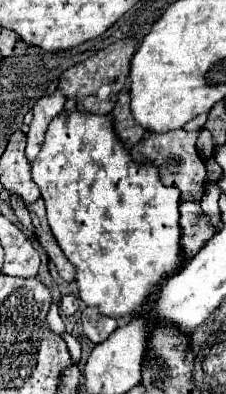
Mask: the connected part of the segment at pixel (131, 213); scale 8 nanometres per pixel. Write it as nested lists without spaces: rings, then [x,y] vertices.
[[[72,110],[70,116],[60,114],[56,118],[54,124],[48,126],[46,130],[46,140],[44,146],[38,154],[38,158],[32,162],[32,180],[38,184],[42,198],[46,202],[46,212],[48,212],[48,224],[52,228],[52,234],[58,240],[58,246],[62,248],[62,252],[66,254],[66,258],[74,264],[76,268],[76,286],[80,292],[80,298],[86,306],[98,306],[100,314],[122,320],[126,316],[130,316],[132,312],[140,310],[142,304],[150,298],[150,294],[158,288],[158,284],[166,278],[170,278],[172,274],[176,274],[182,268],[184,262],[184,250],[182,250],[182,228],[180,228],[180,194],[176,188],[168,188],[160,182],[158,178],[158,170],[154,170],[152,166],[138,166],[132,162],[130,154],[124,150],[122,144],[118,144],[118,138],[114,138],[114,130],[110,130],[110,118],[108,116],[94,116],[94,114],[86,114],[80,110]]]

